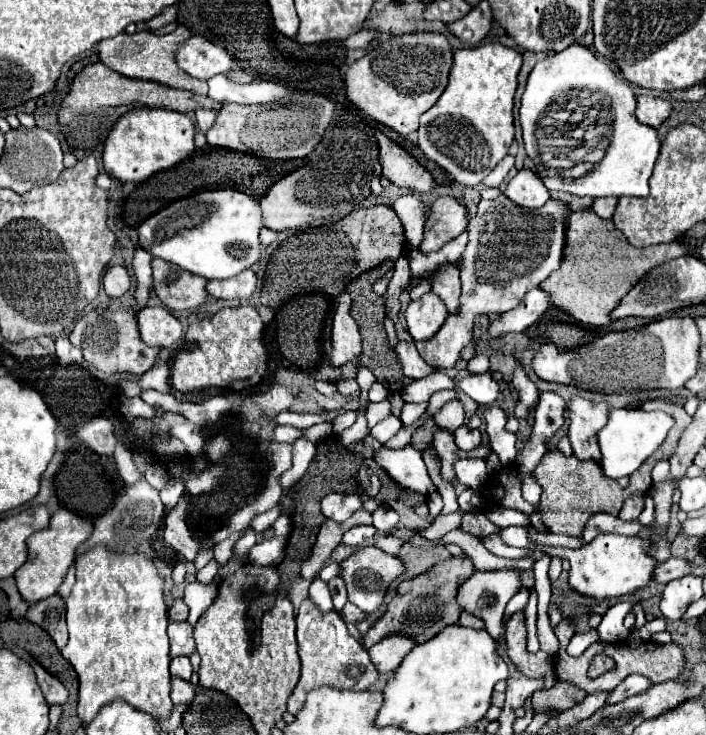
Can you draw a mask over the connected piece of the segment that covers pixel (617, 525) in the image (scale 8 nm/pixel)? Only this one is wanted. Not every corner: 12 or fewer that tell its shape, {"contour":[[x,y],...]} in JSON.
{"contour":[[595,513],[579,539],[591,541],[599,533],[637,535],[639,521],[627,523],[607,513]]}

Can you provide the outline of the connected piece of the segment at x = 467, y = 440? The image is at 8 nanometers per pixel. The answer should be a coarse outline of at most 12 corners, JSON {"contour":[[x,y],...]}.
{"contour":[[459,427],[453,431],[455,443],[463,451],[477,449],[483,433]]}

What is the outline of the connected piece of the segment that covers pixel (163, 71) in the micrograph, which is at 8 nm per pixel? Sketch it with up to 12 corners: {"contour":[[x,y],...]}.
{"contour":[[137,31],[99,43],[109,69],[207,95],[207,83],[179,69],[179,45],[193,31]]}

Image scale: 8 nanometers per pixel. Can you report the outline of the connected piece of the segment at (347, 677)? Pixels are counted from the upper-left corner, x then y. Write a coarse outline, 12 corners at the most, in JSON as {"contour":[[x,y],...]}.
{"contour":[[297,613],[301,679],[287,711],[319,687],[367,691],[379,677],[339,613]]}

